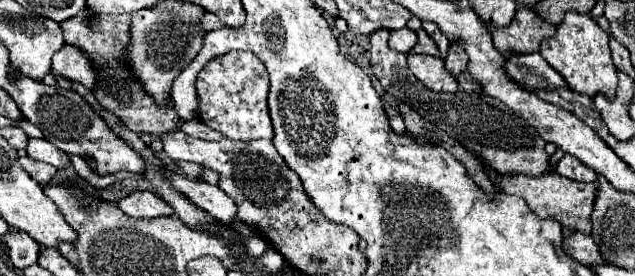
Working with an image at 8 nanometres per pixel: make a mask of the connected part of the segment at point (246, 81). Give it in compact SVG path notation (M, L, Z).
M239 50L213 58L197 78L201 120L231 140L273 138L273 126L267 110L267 92L269 78L265 66L259 62L259 58L255 58L255 54Z

